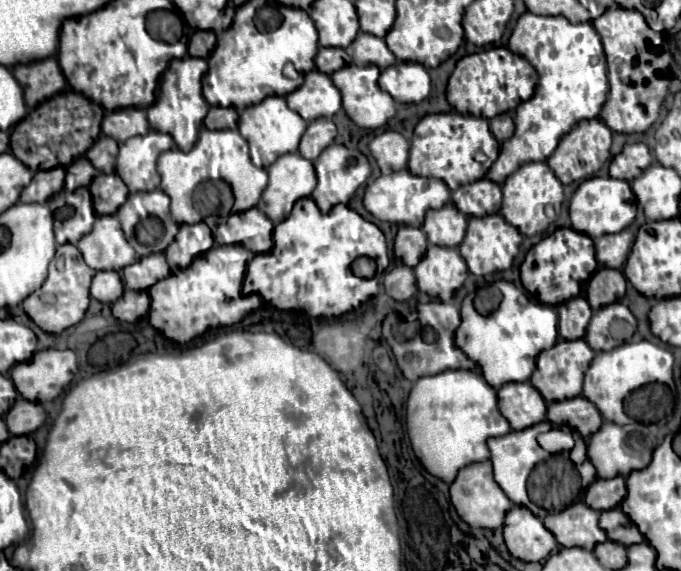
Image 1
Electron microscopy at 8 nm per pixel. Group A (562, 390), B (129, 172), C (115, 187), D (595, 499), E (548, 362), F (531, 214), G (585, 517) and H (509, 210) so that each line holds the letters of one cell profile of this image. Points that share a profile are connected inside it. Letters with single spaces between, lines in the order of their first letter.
A E
B
C
D
F H
G

